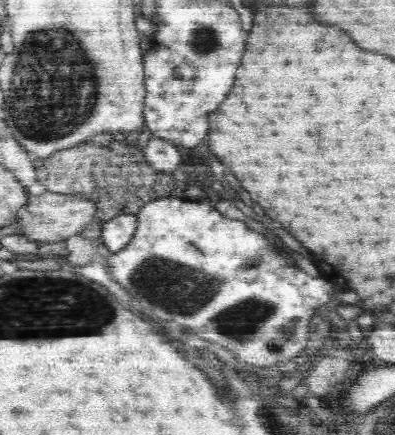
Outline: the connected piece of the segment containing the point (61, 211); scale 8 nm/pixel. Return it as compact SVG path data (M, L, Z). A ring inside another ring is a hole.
M45 191L37 197L30 195L26 207L19 211L16 223L18 227L22 227L19 233L31 241L57 243L83 231L91 223L95 212L96 205L85 196L67 196Z

